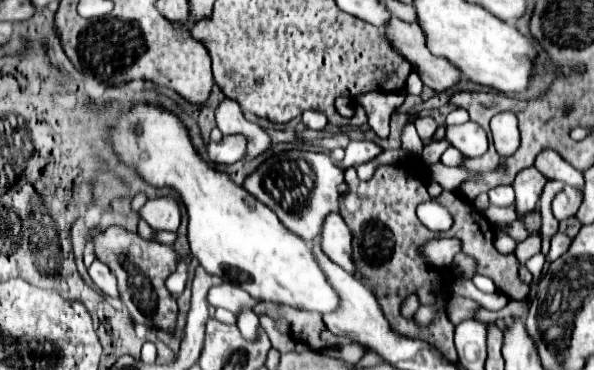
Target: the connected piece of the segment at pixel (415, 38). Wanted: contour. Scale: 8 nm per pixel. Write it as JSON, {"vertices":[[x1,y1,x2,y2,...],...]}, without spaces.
{"vertices":[[392,18,386,26,386,34,432,90,444,92,462,82,462,72,452,62,446,62,446,58,438,58,428,50,426,36,418,24,406,24,400,18]]}

